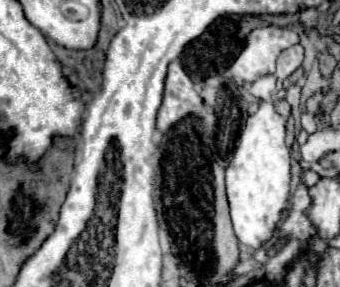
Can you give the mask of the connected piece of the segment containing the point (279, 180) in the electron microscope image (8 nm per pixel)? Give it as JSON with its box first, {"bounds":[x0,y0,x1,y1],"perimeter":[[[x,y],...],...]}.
{"bounds":[225,102,291,250],"perimeter":[[[263,102],[259,110],[247,118],[231,164],[225,170],[227,198],[231,220],[241,244],[257,250],[267,244],[291,198],[291,154],[285,144],[287,120],[279,116],[273,102]]]}

